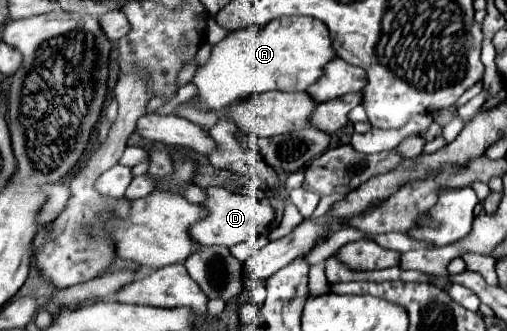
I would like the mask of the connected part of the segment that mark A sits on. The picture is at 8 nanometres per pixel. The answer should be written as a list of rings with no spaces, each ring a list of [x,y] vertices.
[[[281,17],[267,23],[261,33],[253,33],[251,27],[229,33],[213,47],[209,61],[197,69],[193,83],[197,85],[197,95],[211,111],[225,111],[227,107],[245,101],[247,97],[267,91],[305,91],[323,75],[323,67],[335,57],[337,51],[331,47],[329,29],[323,21],[315,17]]]

